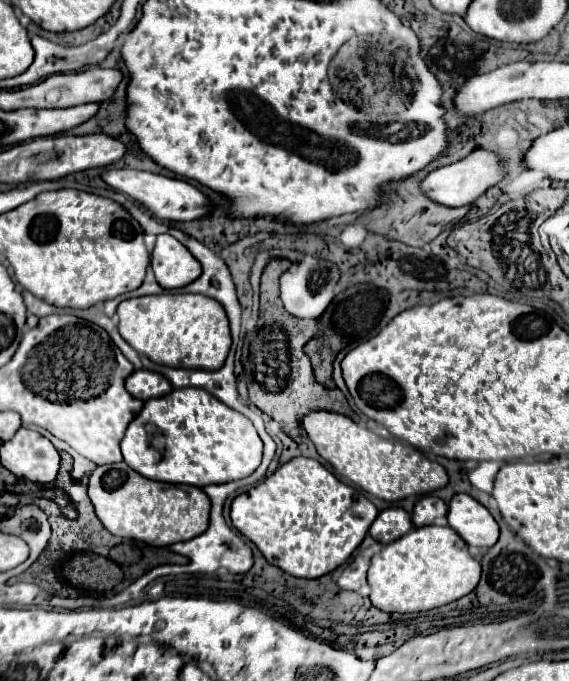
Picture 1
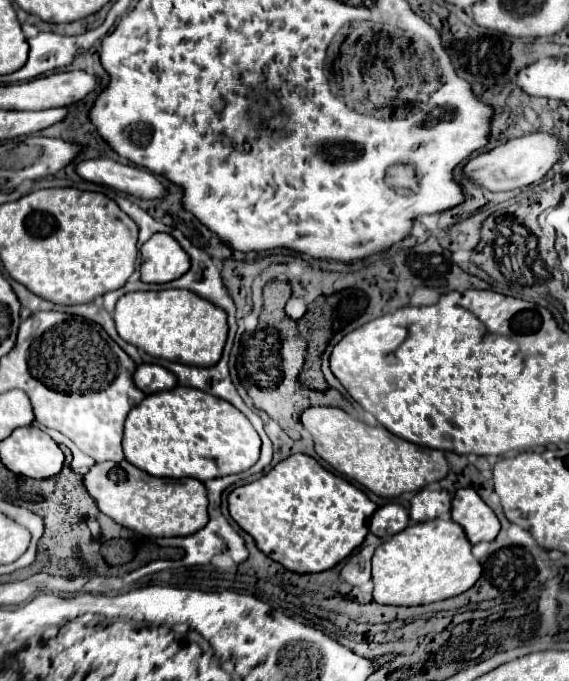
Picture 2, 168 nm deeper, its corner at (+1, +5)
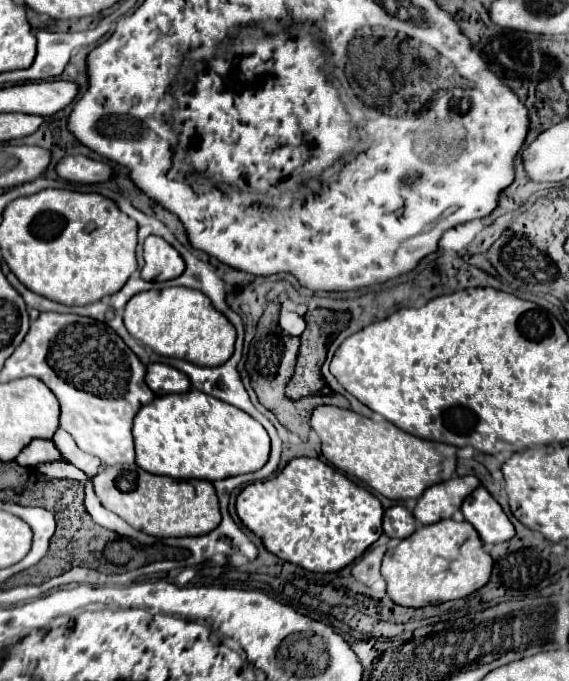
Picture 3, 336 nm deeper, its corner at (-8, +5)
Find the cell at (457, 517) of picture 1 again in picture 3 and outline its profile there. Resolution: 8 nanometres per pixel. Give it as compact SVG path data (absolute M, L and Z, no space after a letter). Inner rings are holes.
M477 487L461 505L465 519L477 529L483 543L509 541L515 535L513 523L485 487Z

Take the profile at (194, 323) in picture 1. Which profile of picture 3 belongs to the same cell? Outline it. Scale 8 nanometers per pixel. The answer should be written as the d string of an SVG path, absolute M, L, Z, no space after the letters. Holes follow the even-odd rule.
M167 287L161 291L143 291L129 299L125 307L127 331L163 357L185 359L201 367L219 367L231 353L235 343L235 327L223 317L205 293L189 287Z

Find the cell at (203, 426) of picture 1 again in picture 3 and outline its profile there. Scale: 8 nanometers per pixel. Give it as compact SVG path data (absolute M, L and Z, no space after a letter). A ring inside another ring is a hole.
M187 391L177 395L157 395L149 405L139 409L133 421L133 439L135 439L135 455L139 467L151 471L155 475L167 475L175 479L227 479L233 475L253 473L261 469L269 459L269 435L253 417L219 401L217 397L205 395L203 391Z

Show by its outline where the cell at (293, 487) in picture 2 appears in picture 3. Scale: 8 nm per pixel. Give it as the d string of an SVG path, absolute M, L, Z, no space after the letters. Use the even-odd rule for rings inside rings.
M297 457L287 463L287 467L265 481L255 481L247 485L237 497L237 515L241 523L251 529L271 551L287 563L303 567L307 571L339 571L345 565L353 563L371 543L381 537L381 517L383 505L379 499L369 493L365 487L353 483L343 473L335 471L321 459Z

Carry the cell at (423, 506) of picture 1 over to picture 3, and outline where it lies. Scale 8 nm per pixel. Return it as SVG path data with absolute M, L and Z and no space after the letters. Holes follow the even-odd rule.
M453 477L449 481L431 485L421 497L413 511L417 523L431 525L441 519L449 519L463 503L463 499L479 487L479 479L467 477Z

